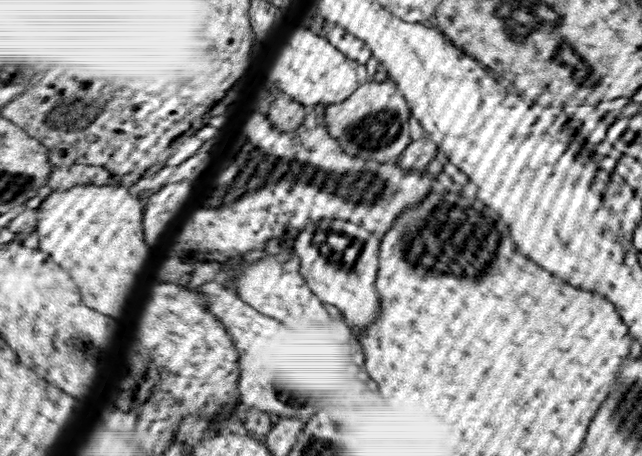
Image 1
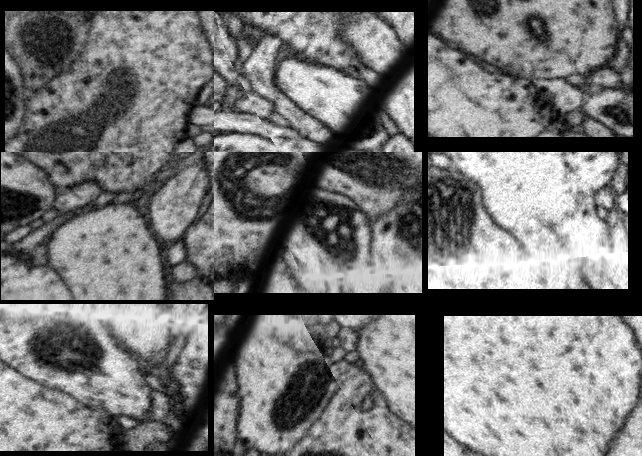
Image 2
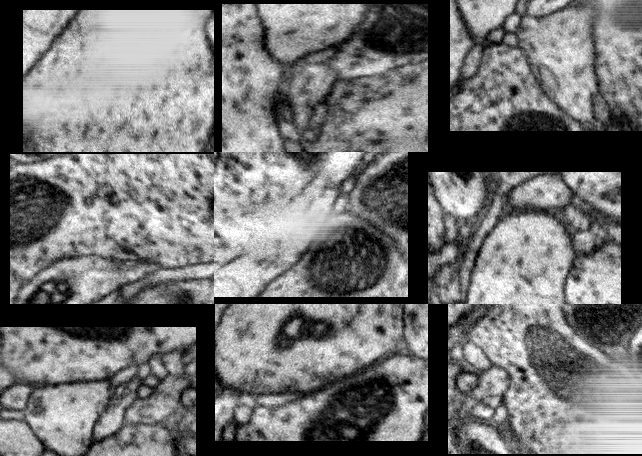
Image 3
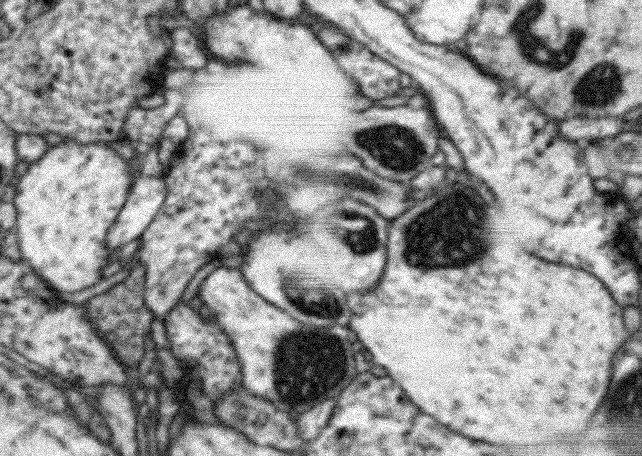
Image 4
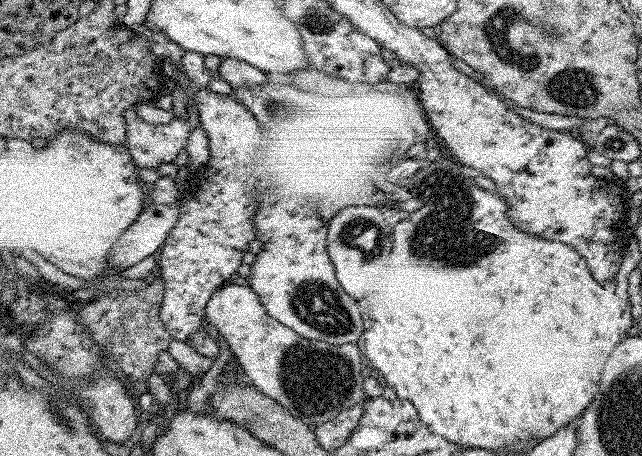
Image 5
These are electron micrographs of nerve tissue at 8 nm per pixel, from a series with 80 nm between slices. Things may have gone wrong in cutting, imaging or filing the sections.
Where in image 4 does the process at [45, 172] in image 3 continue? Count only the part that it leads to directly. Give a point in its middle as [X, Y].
[234, 154]

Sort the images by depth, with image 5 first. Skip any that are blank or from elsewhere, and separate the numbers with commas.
5, 4, 1, 2, 3

